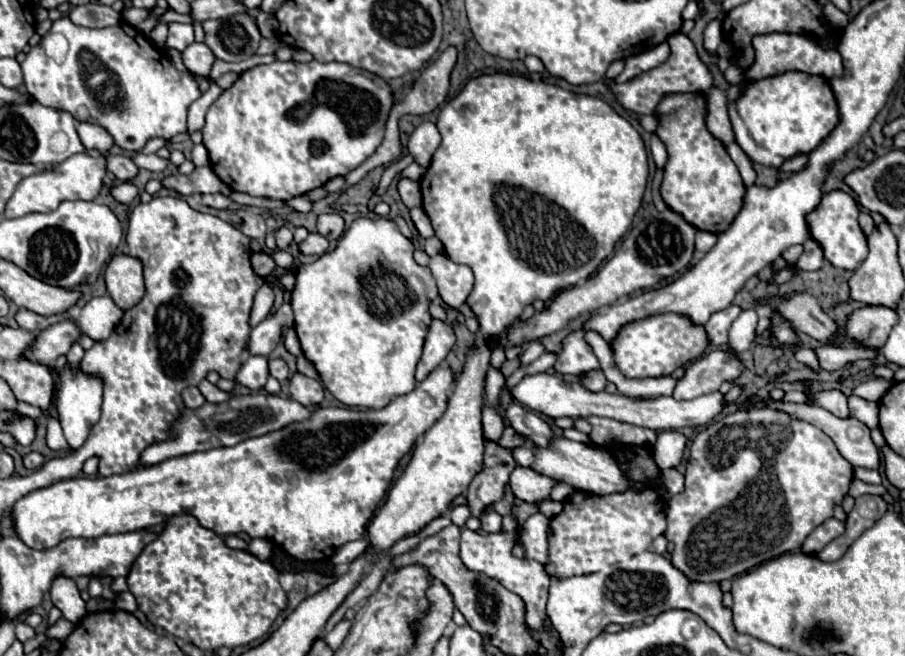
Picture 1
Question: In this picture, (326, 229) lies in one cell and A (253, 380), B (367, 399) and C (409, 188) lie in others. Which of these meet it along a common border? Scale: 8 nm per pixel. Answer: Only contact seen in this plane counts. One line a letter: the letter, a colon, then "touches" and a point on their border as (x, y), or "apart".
A: apart
B: touches (339, 237)
C: apart

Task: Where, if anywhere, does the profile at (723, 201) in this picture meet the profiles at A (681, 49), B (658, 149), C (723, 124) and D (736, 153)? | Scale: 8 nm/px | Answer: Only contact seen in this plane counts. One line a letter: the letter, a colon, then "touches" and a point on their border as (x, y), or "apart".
A: touches (675, 91)
B: touches (666, 148)
C: touches (706, 122)
D: touches (735, 166)

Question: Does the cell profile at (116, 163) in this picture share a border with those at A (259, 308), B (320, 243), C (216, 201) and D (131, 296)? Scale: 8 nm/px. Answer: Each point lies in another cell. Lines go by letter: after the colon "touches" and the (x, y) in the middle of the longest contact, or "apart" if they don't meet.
A: apart
B: apart
C: apart
D: apart

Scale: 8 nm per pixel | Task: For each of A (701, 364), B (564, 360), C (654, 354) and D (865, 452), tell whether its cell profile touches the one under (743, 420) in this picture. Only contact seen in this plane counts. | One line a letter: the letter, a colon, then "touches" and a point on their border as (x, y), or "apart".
A: apart
B: apart
C: apart
D: touches (803, 421)

